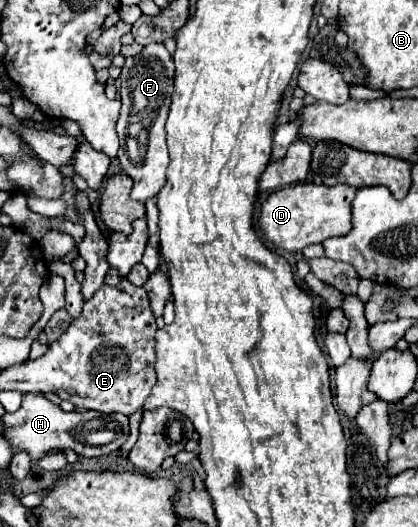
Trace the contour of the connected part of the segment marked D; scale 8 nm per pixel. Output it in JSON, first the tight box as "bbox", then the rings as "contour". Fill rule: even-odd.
{"bbox":[258,184,356,252],"contour":[[[296,184],[290,188],[280,188],[260,204],[258,228],[276,248],[300,252],[308,244],[320,244],[330,236],[344,236],[352,230],[350,204],[354,194],[356,188],[352,186],[326,188],[316,184]]]}

